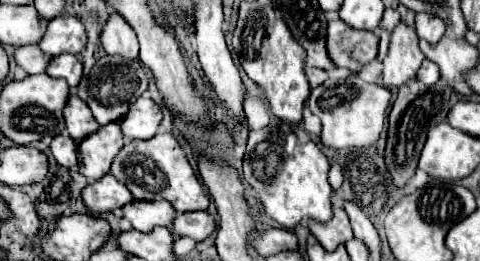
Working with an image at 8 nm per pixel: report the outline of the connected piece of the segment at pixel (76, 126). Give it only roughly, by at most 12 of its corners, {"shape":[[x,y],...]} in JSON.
{"shape":[[69,98],[65,122],[77,144],[99,128],[89,106]]}

